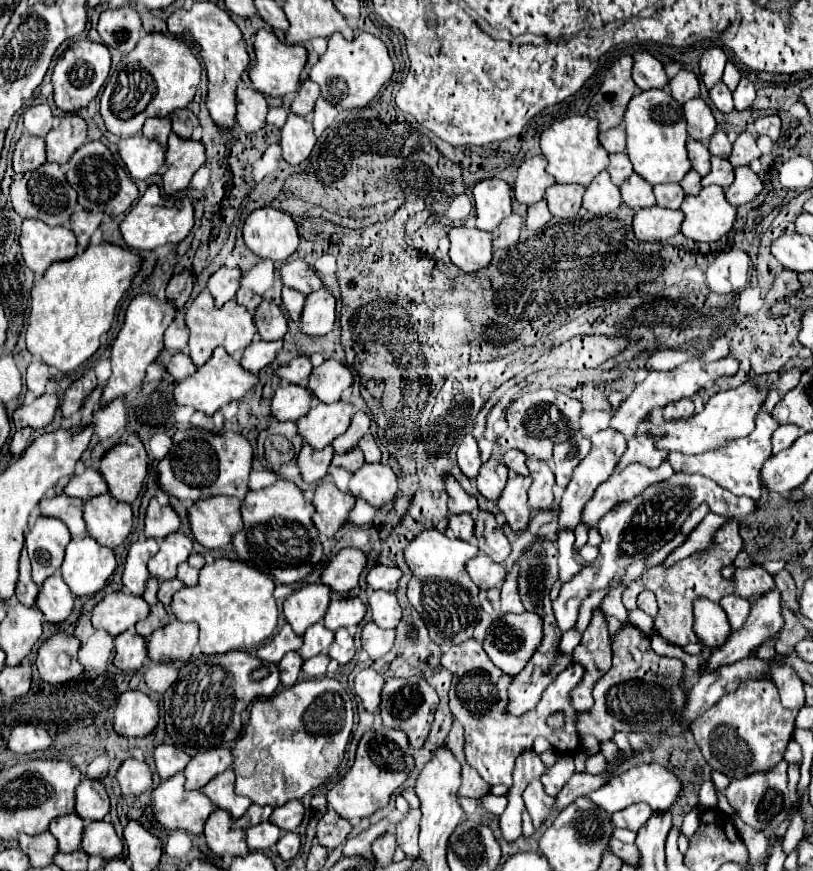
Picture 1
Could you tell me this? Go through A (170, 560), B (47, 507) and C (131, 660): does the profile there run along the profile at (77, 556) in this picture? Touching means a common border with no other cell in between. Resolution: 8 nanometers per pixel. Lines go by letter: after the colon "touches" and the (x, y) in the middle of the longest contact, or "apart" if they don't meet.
A: apart
B: touches (78, 537)
C: apart

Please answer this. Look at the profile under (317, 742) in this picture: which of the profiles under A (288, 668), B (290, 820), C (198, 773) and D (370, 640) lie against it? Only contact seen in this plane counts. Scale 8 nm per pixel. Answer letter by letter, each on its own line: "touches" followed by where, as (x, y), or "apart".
A: touches (294, 683)
B: touches (286, 803)
C: touches (232, 755)
D: apart

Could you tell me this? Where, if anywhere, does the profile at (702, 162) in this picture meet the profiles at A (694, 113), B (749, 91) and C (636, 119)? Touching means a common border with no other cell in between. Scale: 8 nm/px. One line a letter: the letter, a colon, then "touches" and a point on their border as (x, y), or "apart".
A: touches (698, 141)
B: apart
C: touches (687, 154)

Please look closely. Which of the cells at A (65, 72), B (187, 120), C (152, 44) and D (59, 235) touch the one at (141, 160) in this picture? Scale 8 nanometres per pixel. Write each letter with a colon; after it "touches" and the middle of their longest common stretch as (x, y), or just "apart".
A: apart
B: apart
C: touches (130, 135)
D: apart

